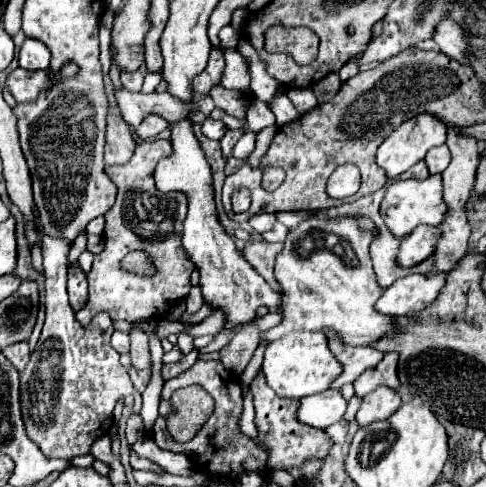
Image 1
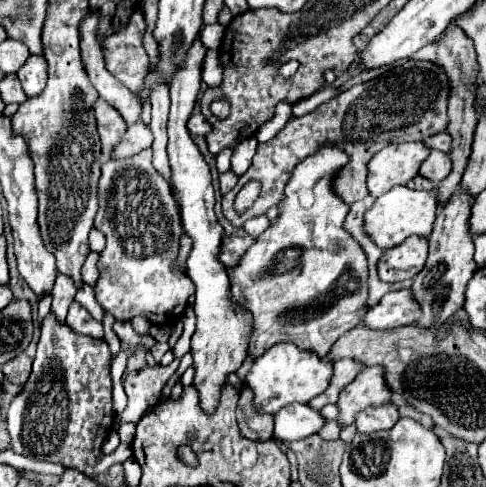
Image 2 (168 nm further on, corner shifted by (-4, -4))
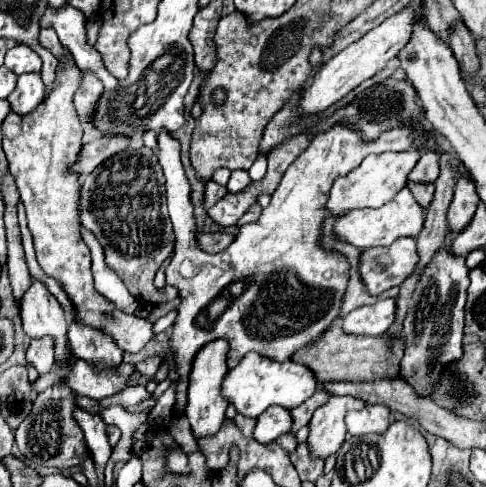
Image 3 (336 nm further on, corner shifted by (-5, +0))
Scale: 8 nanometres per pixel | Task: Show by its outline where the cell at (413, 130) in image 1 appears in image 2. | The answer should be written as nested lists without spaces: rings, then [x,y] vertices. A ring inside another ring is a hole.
[[[422,142],[388,144],[368,164],[368,190],[372,196],[382,196],[396,184],[406,184],[418,174],[420,164],[430,154]]]

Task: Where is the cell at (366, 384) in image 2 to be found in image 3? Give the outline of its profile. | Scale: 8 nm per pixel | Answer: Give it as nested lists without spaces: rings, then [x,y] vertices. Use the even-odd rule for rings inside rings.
[[[331,396],[327,404],[315,410],[311,422],[309,422],[309,436],[307,436],[307,448],[311,452],[311,458],[329,458],[335,454],[343,440],[345,440],[345,414],[349,410],[361,410],[365,406],[363,400],[357,400],[353,396]]]

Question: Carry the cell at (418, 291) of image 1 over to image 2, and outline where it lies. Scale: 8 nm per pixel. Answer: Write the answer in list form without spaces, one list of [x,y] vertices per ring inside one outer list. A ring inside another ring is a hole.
[[[410,290],[388,292],[376,306],[372,306],[362,320],[364,326],[374,330],[390,330],[406,324],[414,324],[422,316],[418,302]]]

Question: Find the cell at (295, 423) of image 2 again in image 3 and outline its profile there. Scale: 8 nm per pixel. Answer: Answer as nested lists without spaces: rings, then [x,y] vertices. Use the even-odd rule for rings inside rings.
[[[271,406],[257,418],[253,438],[261,444],[271,444],[289,430],[291,430],[291,412],[279,406]]]

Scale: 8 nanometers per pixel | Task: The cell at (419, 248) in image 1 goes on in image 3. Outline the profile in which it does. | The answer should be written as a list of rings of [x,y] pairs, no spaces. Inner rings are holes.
[[[399,238],[389,248],[367,248],[359,256],[359,276],[367,292],[381,294],[413,274],[419,256],[413,238]]]

